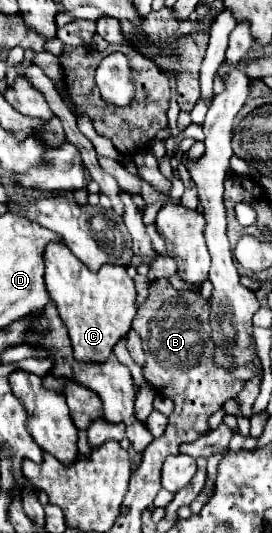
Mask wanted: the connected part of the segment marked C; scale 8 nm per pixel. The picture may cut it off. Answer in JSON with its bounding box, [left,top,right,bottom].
[44,242,136,362]

